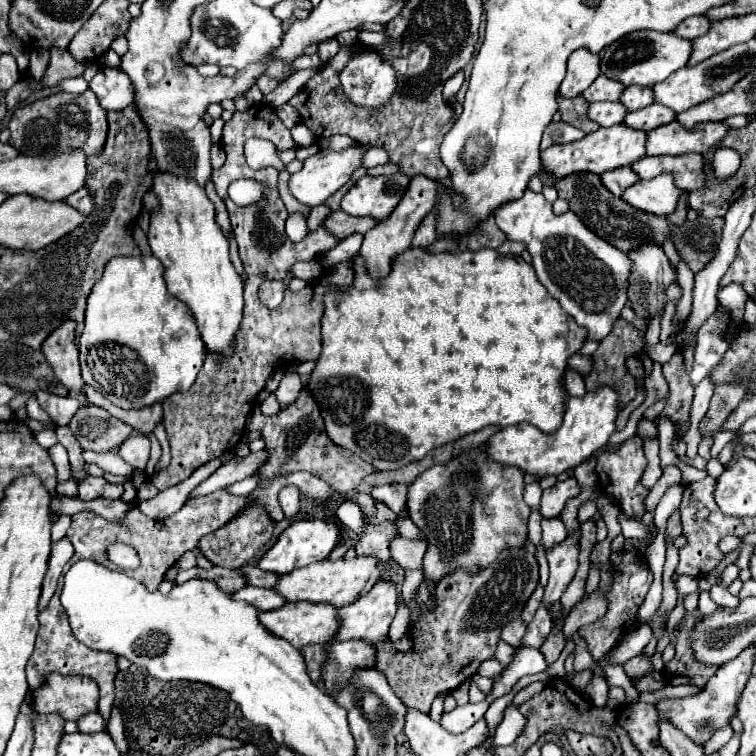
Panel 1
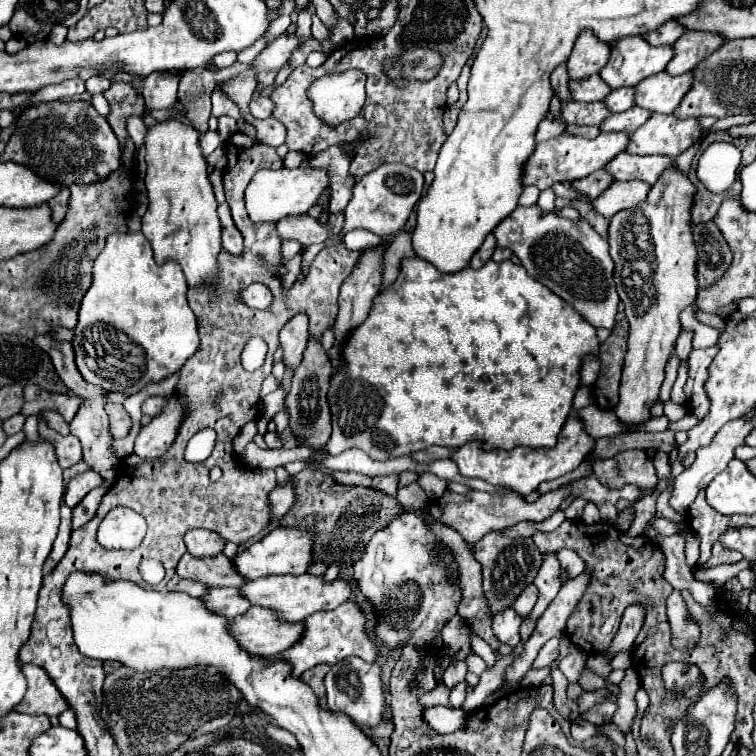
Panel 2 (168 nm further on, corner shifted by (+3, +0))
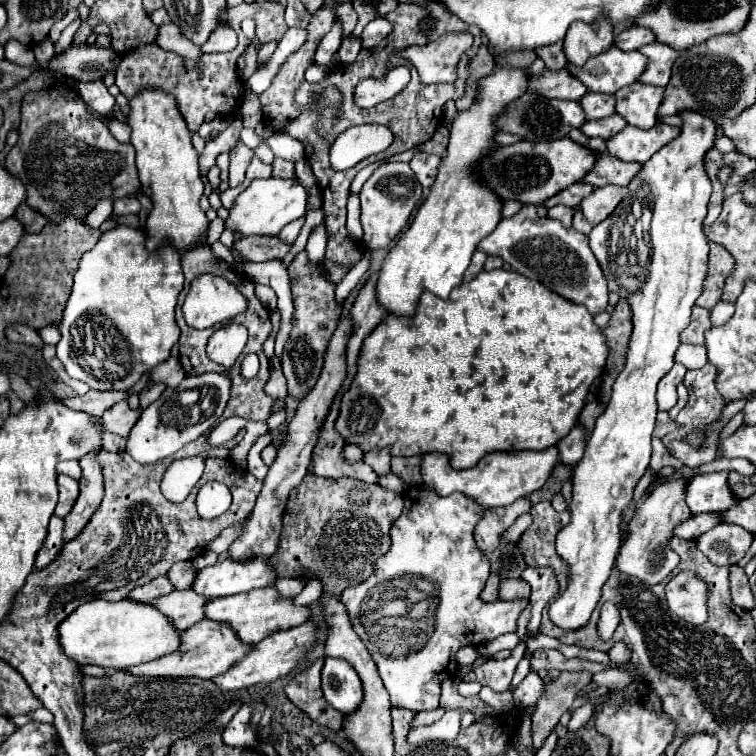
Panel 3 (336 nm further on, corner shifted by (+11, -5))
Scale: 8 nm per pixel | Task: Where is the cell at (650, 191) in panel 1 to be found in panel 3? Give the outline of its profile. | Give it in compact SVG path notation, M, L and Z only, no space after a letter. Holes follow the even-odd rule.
M620 186L594 188L594 192L580 202L580 210L582 210L584 218L592 226L596 226L622 202L624 194L628 194L628 190L620 188Z

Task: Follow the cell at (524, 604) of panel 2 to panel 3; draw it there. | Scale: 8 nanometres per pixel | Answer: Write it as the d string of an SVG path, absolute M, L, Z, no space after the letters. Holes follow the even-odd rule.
M508 578L500 582L500 598L502 600L516 600L516 598L528 598L530 586L522 578Z

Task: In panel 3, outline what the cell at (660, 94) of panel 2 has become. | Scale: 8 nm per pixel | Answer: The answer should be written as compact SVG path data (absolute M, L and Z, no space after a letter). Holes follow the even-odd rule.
M634 82L620 88L616 94L616 114L628 124L648 130L656 124L656 112L662 102L662 88Z

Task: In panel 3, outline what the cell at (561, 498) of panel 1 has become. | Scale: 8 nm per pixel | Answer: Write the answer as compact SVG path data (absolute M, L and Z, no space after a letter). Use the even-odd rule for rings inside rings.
M418 486L406 490L403 500L402 516L392 526L392 546L388 554L376 562L376 574L360 586L344 590L340 598L348 610L354 632L366 644L378 666L392 706L422 712L436 710L440 702L440 684L452 676L452 668L456 668L456 652L464 646L486 644L506 632L516 632L518 616L528 606L528 600L484 602L480 598L490 576L490 562L478 550L472 530L480 514L484 514L484 506L468 502L464 494L440 498Z

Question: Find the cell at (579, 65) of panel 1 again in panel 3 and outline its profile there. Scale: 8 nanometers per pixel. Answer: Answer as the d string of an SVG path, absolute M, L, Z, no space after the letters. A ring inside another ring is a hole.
M596 18L592 24L574 22L564 38L564 52L568 62L582 66L586 58L602 54L612 46L614 28L608 18Z

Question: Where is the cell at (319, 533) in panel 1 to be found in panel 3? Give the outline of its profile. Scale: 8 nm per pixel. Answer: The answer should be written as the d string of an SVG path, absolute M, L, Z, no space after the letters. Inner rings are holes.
M264 558L254 562L224 560L214 566L206 566L198 572L192 590L206 598L232 596L254 588L266 588L276 580L272 568Z

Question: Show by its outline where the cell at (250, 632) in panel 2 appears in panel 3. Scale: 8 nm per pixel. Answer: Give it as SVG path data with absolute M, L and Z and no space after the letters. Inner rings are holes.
M206 618L198 624L190 626L188 630L180 632L180 648L178 652L182 656L176 656L176 652L166 654L158 660L152 660L142 666L126 668L126 672L134 676L168 676L168 678L184 678L184 676L198 676L198 678L214 678L216 674L222 674L224 670L232 668L244 654L248 652L248 644L240 642L228 626L220 626L218 622L208 622Z

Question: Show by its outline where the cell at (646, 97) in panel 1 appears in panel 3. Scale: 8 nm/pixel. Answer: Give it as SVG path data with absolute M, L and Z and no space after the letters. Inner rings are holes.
M586 92L584 98L580 98L580 104L582 104L588 120L612 116L614 102L616 102L616 98L612 94L596 94L596 92Z

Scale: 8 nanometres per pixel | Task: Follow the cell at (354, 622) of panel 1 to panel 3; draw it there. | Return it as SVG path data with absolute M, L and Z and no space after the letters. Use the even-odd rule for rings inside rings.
M304 622L300 626L288 628L288 630L280 630L256 644L252 644L250 654L246 654L238 664L234 664L228 672L218 674L216 678L212 678L212 682L222 690L222 692L234 692L234 690L242 690L242 688L250 688L256 684L268 684L274 682L282 676L286 676L292 668L296 668L302 660L302 656L312 648L314 644L314 624L312 622Z

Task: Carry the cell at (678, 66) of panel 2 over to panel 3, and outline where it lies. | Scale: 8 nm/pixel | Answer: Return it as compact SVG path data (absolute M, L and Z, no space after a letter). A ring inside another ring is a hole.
M652 42L650 46L642 46L640 52L648 58L648 64L638 78L642 84L652 86L666 86L672 72L672 62L676 60L678 52L670 50L670 46L664 46L660 42Z

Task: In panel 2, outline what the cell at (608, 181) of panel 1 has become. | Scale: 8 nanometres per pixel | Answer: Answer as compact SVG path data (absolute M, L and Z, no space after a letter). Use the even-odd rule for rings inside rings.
M600 169L600 171L596 171L596 173L580 179L580 181L574 181L572 185L574 185L580 193L588 195L590 199L596 199L596 197L598 197L600 193L604 193L614 181L616 181L616 179L614 179L606 169Z

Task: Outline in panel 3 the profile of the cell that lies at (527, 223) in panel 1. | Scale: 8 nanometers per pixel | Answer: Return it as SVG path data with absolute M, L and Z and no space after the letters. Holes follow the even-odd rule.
M524 206L516 216L500 220L496 230L478 244L478 250L500 256L512 266L514 272L542 282L556 294L576 304L584 304L594 316L606 310L608 282L590 250L588 238L574 228L564 228L556 220L534 218L534 206Z

